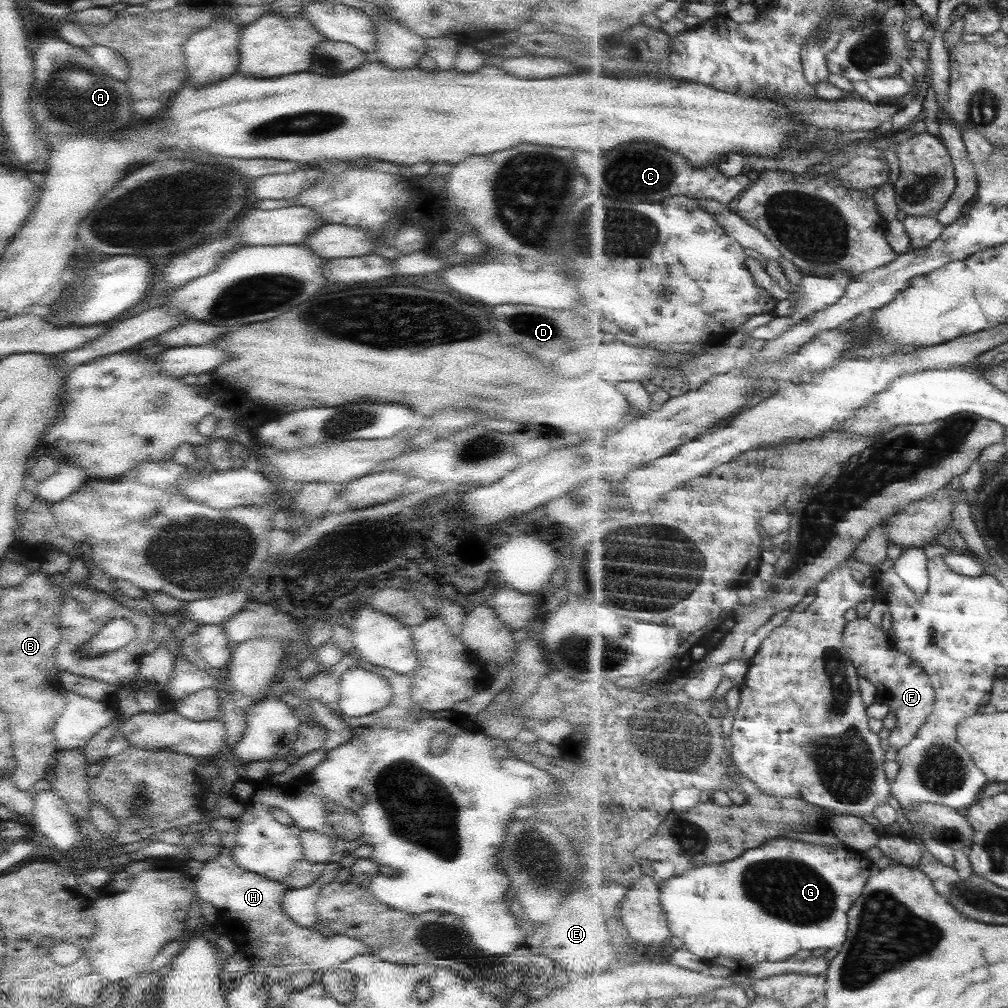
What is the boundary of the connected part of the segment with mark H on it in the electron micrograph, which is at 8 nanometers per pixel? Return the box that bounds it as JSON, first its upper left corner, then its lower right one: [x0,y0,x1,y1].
[193,846,373,987]

